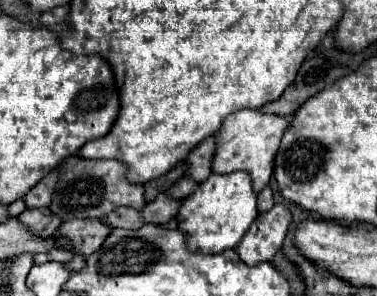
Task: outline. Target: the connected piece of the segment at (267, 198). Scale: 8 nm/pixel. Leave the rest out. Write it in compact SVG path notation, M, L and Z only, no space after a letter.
M266 186L266 188L258 194L258 210L260 210L260 212L266 212L266 210L270 210L270 208L272 208L272 204L274 204L272 188L270 188L270 186Z

